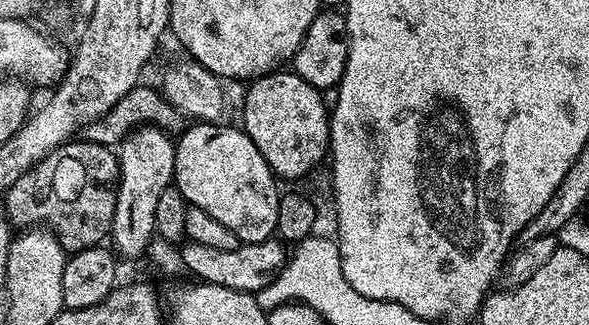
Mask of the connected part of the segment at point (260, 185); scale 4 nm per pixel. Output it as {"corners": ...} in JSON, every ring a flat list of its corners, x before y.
{"corners":[[193,122,190,128,176,141,175,166,173,178,175,188,178,188,195,207,206,212,208,219,222,224,228,232,233,232,238,241,243,244,258,244,270,239,276,233,279,218,279,198,281,192,278,177,267,166,263,154,251,142,245,131,238,127,228,128,224,122]]}

